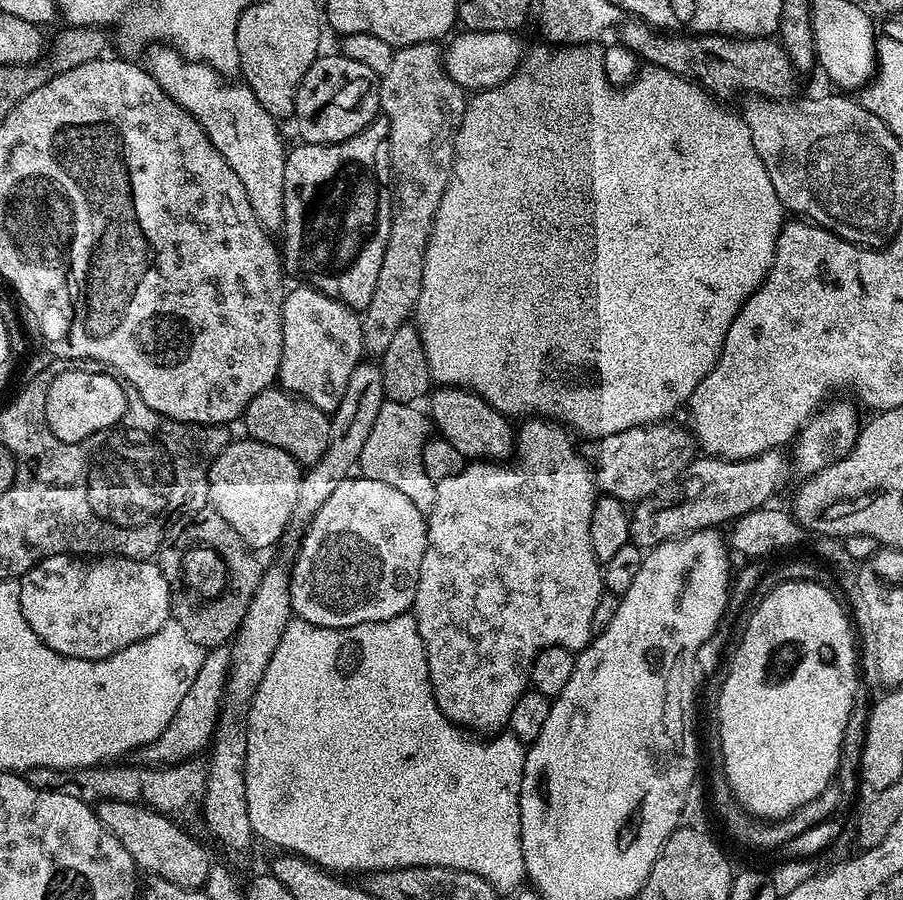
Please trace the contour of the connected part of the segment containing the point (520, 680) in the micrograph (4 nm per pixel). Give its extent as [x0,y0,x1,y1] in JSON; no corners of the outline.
[414,418,605,734]

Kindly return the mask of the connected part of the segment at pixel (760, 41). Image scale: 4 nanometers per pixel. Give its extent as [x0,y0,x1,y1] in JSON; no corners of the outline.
[618,18,798,100]

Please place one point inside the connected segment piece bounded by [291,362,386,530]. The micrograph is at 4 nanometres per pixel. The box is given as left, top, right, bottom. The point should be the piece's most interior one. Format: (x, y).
(351, 422)

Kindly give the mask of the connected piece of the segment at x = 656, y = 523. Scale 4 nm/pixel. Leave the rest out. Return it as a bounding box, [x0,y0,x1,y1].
[630,450,790,550]

